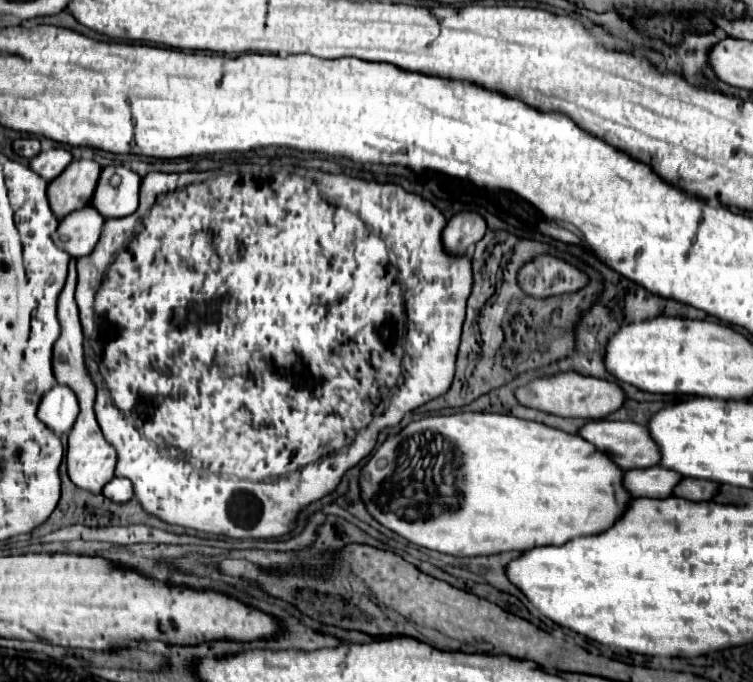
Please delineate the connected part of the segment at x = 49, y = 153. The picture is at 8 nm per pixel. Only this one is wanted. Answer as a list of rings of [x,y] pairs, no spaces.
[[[49,148],[49,150],[43,150],[41,154],[37,154],[29,162],[29,166],[33,172],[41,174],[41,178],[51,182],[53,178],[57,178],[67,168],[67,164],[71,160],[73,160],[73,156],[65,148]]]

